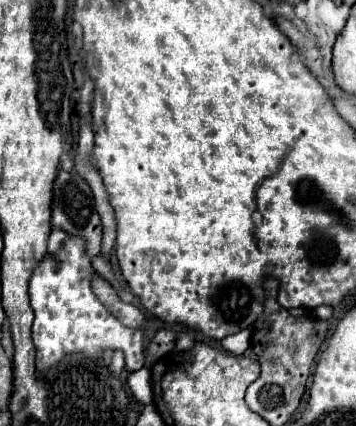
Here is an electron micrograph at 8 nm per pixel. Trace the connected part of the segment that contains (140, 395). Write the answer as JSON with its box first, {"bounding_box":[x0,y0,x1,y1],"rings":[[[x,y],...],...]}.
{"bounding_box":[128,367,152,405],"rings":[[[142,367],[134,373],[128,375],[128,389],[132,393],[132,397],[136,399],[136,403],[140,405],[150,405],[152,403],[152,375],[150,375],[150,367]]]}

